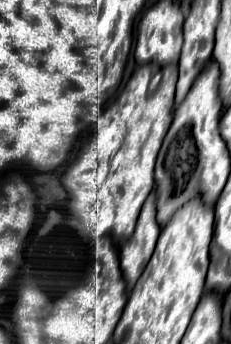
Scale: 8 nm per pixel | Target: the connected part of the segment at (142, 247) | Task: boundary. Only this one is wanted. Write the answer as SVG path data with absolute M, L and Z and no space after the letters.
M153 192L145 200L145 206L139 214L133 236L121 246L121 252L119 252L121 272L127 282L127 292L133 290L135 282L143 274L143 270L155 250L159 232L161 232L161 228L157 226L157 220L155 220L155 192Z

